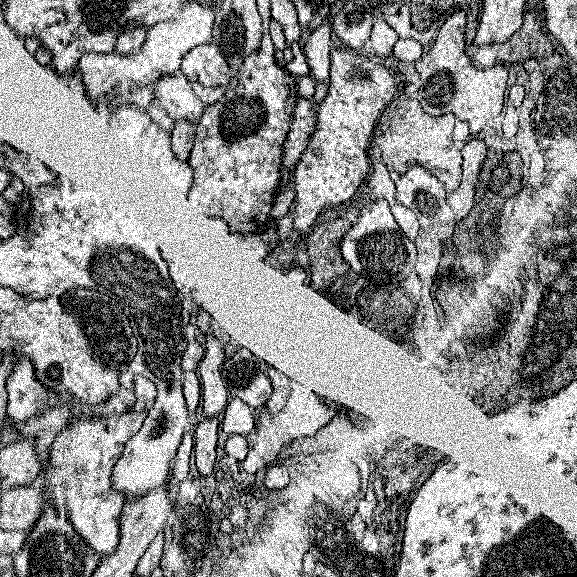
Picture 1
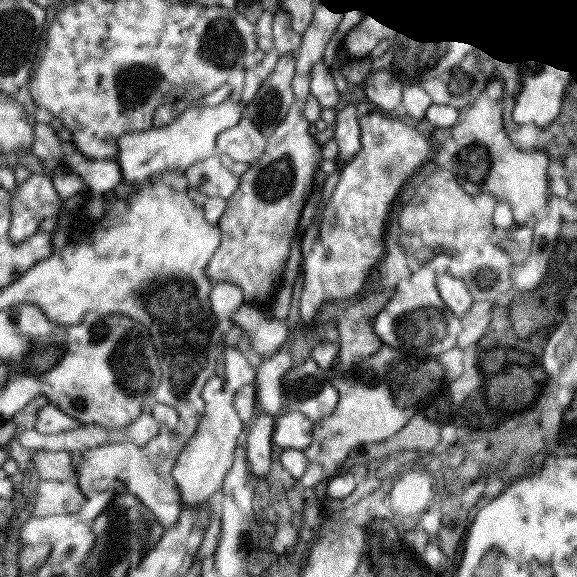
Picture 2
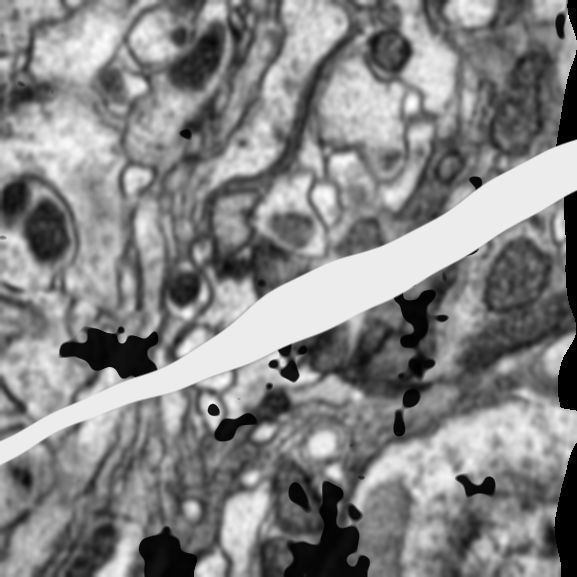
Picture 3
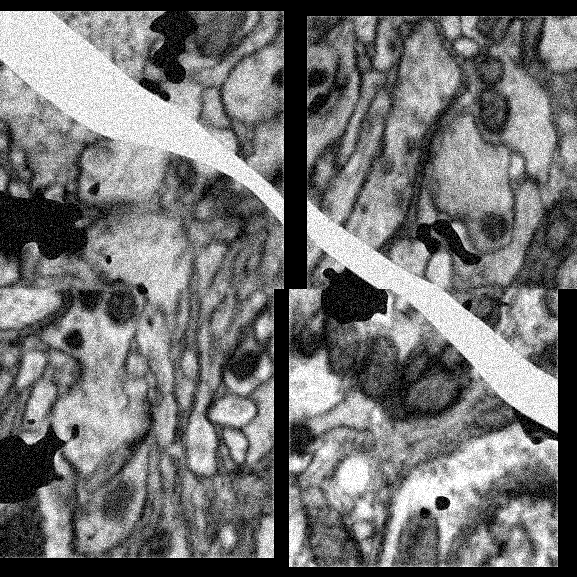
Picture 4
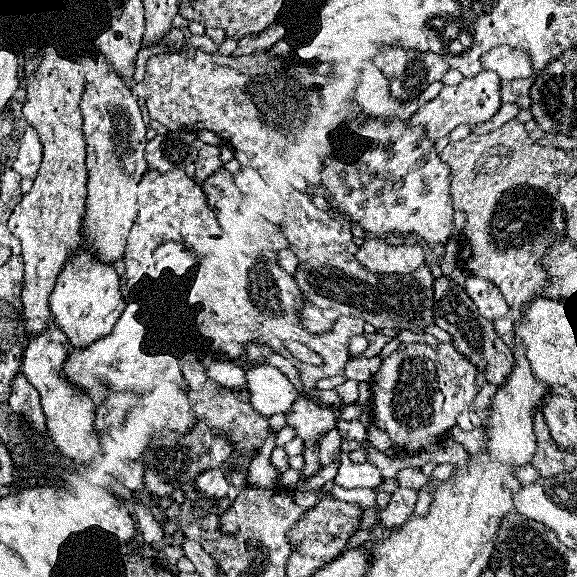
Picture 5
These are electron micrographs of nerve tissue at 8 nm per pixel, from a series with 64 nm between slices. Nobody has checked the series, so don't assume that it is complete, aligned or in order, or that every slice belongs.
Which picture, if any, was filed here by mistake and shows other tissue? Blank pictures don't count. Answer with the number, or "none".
5

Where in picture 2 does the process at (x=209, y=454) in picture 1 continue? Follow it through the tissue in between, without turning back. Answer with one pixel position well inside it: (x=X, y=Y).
(x=260, y=442)

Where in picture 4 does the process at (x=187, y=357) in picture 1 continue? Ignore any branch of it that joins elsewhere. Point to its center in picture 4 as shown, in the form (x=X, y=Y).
(x=189, y=368)

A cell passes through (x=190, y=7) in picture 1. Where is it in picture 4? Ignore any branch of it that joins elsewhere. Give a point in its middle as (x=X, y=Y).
(x=128, y=166)

